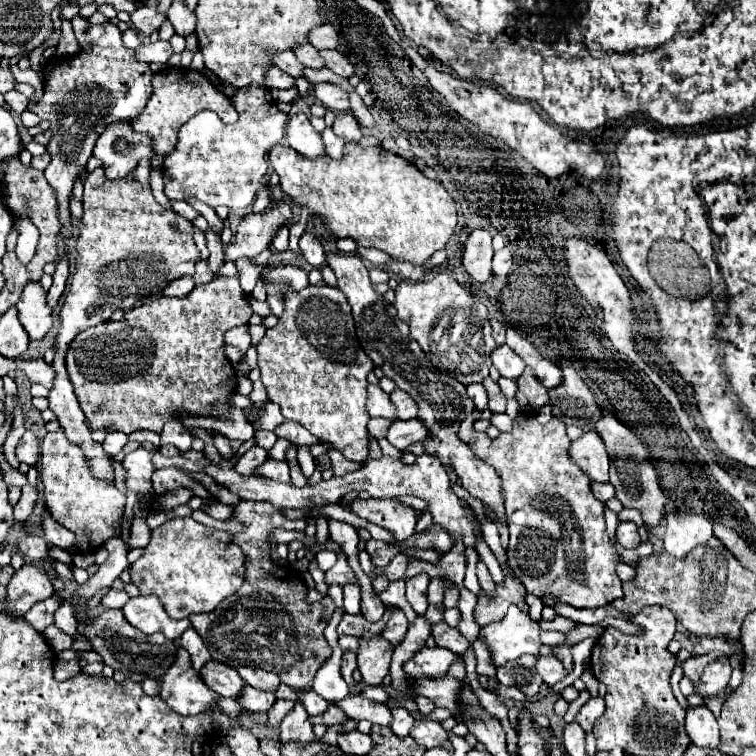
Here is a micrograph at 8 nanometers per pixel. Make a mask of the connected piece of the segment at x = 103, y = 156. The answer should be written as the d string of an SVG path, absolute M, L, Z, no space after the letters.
M115 122L97 138L93 156L101 160L105 176L117 180L135 170L143 158L151 160L155 150L153 140L147 134L135 132L127 122Z

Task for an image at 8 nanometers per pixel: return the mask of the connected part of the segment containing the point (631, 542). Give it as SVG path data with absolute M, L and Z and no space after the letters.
M619 522L619 526L617 526L617 542L623 548L635 548L635 546L639 546L641 538L639 538L637 526L633 522Z

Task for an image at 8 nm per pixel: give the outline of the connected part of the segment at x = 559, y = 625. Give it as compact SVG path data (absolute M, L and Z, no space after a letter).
M555 616L553 620L541 620L541 626L543 626L543 630L559 630L559 632L571 632L571 630L575 630L577 626L581 626L581 624L577 624L577 622L573 622L573 620L569 620L569 618L565 618L565 616Z

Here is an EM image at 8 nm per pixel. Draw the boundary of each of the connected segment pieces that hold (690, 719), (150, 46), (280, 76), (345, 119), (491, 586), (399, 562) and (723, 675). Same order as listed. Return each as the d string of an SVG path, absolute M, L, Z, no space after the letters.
M695 706L687 712L687 734L691 742L699 748L717 748L719 746L719 728L715 716L707 706Z
M157 40L157 42L145 42L141 48L135 50L135 58L139 58L139 62L159 62L159 64L167 64L167 60L171 58L173 48L169 42L165 40Z
M271 66L267 72L267 88L291 88L295 86L295 78L291 78L287 72L279 70L277 66Z
M345 112L345 114L337 114L335 122L333 122L333 132L345 140L359 140L361 138L361 128L359 122L355 120L353 112Z
M481 558L477 562L477 576L479 576L479 584L483 588L483 594L487 594L491 598L495 594L495 582L493 582L493 578L491 578L491 574L489 574L489 570Z
M397 554L391 560L391 564L385 570L377 570L377 574L385 574L393 582L393 580L403 578L405 572L407 572L407 568L409 568L409 556L407 554Z
M719 658L719 660L713 660L705 672L701 674L701 686L699 686L699 692L701 694L715 694L719 690L723 690L727 684L729 684L729 678L731 678L731 664L729 664L729 658Z

